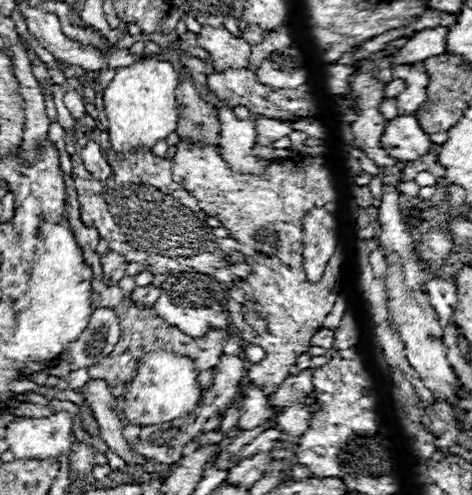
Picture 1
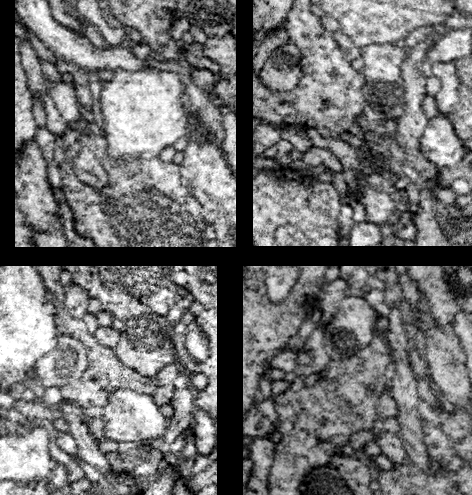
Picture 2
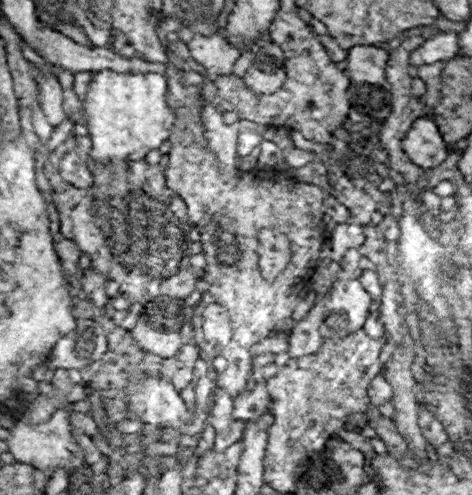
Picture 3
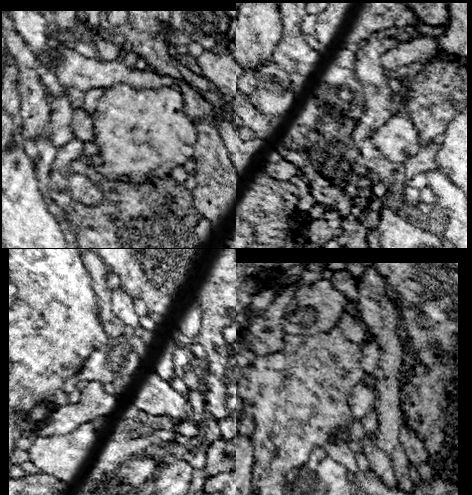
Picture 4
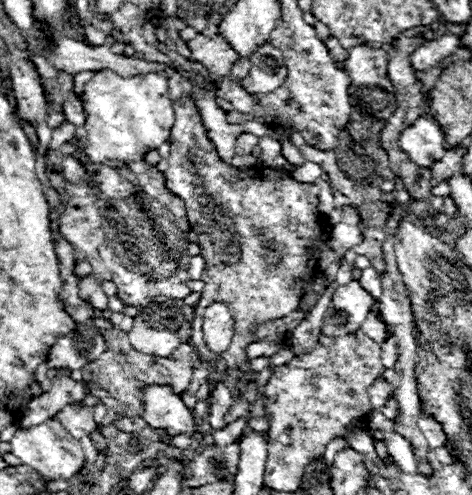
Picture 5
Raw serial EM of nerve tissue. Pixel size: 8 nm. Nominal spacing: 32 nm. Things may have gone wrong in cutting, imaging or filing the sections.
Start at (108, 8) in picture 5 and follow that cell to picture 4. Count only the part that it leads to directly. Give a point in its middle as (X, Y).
(120, 17)

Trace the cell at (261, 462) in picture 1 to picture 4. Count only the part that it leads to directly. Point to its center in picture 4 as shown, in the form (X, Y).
(232, 483)

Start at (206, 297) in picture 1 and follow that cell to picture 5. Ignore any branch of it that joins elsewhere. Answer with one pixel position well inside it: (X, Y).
(163, 324)

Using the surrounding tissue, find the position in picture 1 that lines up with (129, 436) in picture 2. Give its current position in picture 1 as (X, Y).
(153, 418)

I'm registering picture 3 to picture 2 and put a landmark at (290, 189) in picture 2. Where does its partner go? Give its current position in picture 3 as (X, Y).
(274, 191)

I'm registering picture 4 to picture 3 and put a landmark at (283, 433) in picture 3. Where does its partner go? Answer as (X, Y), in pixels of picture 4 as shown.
(267, 439)

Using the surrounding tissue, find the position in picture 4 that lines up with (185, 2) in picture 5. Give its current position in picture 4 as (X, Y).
(192, 16)

